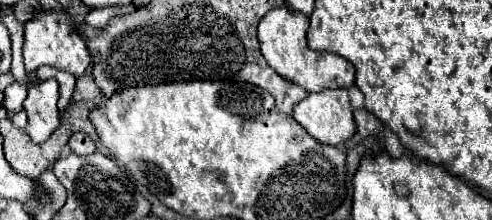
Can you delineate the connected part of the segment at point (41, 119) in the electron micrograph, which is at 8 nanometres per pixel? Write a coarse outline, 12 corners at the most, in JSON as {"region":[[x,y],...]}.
{"region":[[47,79],[27,87],[25,131],[45,141],[59,125],[59,83]]}

